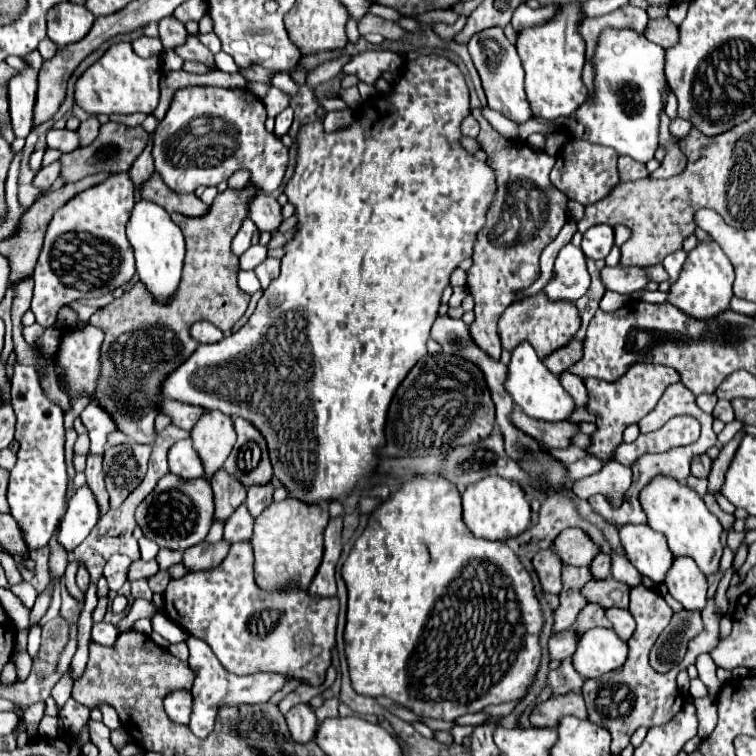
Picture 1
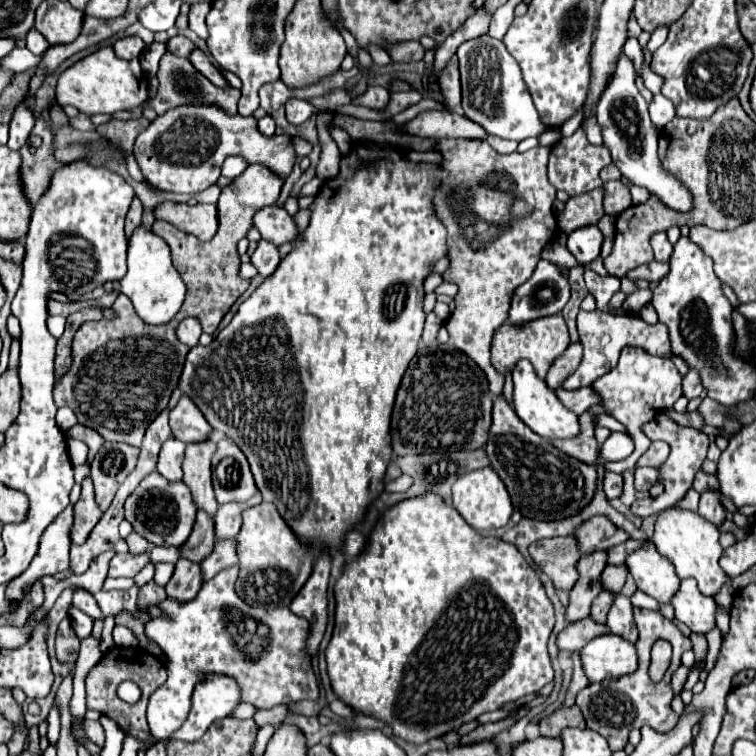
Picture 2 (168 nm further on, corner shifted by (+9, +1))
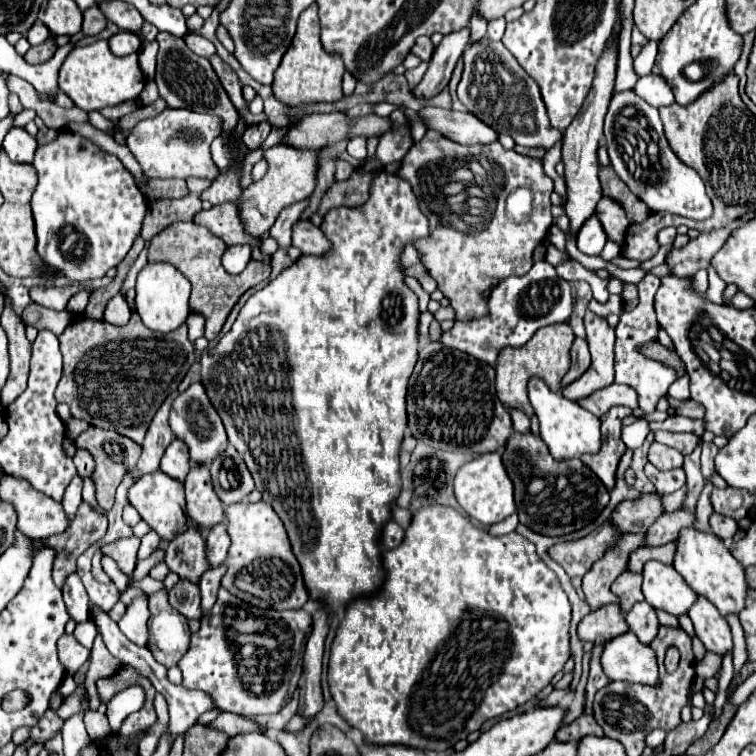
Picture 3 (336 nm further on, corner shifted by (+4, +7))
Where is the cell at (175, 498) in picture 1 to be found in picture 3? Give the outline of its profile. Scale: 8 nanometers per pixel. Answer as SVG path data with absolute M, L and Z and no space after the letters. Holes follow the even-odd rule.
M160 470L140 476L128 490L128 502L138 510L144 522L150 524L152 530L158 532L162 540L174 540L180 532L188 528L188 516L184 516L184 484L162 474Z

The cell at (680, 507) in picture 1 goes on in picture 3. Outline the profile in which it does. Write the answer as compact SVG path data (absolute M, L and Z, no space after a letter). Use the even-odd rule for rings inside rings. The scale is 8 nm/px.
M688 528L678 538L678 550L674 568L680 572L680 576L686 580L686 584L710 600L718 612L726 618L730 614L740 614L740 610L746 606L746 592L748 582L744 576L744 566L736 562L736 558L726 550L724 542L720 542L718 536L702 534L696 528Z

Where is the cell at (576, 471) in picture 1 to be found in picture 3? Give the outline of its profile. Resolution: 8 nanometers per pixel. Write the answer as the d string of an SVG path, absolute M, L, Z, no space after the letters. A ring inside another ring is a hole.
M638 418L638 420L632 422L630 426L624 426L624 430L622 430L622 440L624 440L624 444L626 444L630 450L636 450L636 448L640 448L640 446L644 444L648 432L650 432L648 420Z

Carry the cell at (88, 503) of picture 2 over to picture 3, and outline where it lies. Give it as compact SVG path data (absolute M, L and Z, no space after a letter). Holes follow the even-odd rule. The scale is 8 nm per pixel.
M86 502L80 504L76 518L70 522L68 530L60 536L52 536L46 540L38 540L34 544L34 554L48 546L56 552L54 558L54 582L56 586L62 586L66 576L70 576L76 570L76 558L90 548L92 544L96 544L98 540L104 538L108 528L108 520L102 514L96 514Z

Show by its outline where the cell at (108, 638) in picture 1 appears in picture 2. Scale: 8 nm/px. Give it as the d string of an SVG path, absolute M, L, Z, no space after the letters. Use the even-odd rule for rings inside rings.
M69 608L69 616L71 616L71 624L75 628L75 634L79 638L89 638L91 630L93 630L93 620L77 608Z

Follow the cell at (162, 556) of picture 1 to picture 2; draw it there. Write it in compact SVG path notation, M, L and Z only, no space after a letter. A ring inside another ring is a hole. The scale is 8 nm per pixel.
M157 562L155 564L155 582L159 582L161 586L165 586L167 582L169 582L169 578L171 578L171 574L173 574L173 564L163 564L163 562Z

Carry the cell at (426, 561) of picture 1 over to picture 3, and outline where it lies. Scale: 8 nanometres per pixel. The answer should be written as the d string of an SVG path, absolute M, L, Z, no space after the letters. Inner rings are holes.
M450 506L424 508L414 512L404 542L398 548L384 552L384 568L388 576L378 594L370 598L358 598L346 608L346 616L340 622L340 628L330 648L328 662L328 688L336 702L336 710L350 724L350 728L362 732L364 742L368 744L400 744L416 750L444 752L452 748L458 740L464 740L470 732L480 730L482 722L502 716L504 712L510 712L516 706L532 700L542 688L552 682L552 678L564 668L566 660L570 658L570 602L558 582L558 576L540 560L534 544L518 532L496 538L490 536L484 528L470 524L468 518L464 518L458 510Z

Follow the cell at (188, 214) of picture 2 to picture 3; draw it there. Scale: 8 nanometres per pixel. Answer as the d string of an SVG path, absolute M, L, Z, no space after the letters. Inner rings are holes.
M220 204L212 206L210 210L202 210L196 214L194 222L212 230L216 236L220 236L226 242L226 246L248 244L250 248L260 248L262 244L260 236L252 236L244 230L240 212L234 204Z

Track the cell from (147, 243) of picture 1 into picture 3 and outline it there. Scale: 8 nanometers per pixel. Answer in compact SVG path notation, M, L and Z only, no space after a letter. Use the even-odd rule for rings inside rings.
M146 264L136 280L136 310L146 328L154 332L172 332L186 322L190 314L188 306L190 284L172 264Z

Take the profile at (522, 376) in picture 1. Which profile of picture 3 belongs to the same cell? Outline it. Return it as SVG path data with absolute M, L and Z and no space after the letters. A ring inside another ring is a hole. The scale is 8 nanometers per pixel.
M532 378L528 384L528 396L532 402L532 408L540 420L540 438L546 442L550 454L554 460L570 460L578 458L582 454L596 454L600 450L600 420L592 416L588 410L584 410L580 404L564 398L560 392L554 392L540 382L538 378Z

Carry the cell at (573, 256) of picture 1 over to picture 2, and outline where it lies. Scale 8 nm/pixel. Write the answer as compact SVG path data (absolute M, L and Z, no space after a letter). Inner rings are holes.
M539 260L533 276L515 290L515 298L509 310L509 322L519 326L527 320L551 316L563 310L569 302L571 284L563 274L563 266Z

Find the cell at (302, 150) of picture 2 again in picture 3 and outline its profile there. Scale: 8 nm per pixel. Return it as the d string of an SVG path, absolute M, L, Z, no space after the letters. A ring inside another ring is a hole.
M336 160L336 172L335 172L335 178L337 181L344 181L347 180L350 175L355 171L351 164L341 160Z

